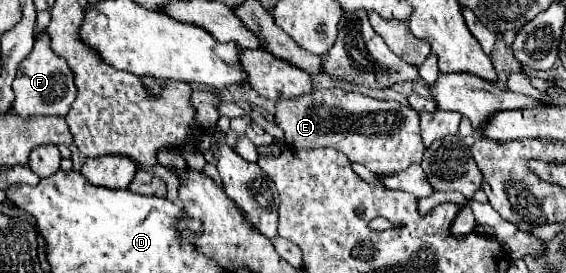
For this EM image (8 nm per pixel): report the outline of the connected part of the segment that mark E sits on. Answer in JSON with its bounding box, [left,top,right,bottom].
[275,87,423,173]

